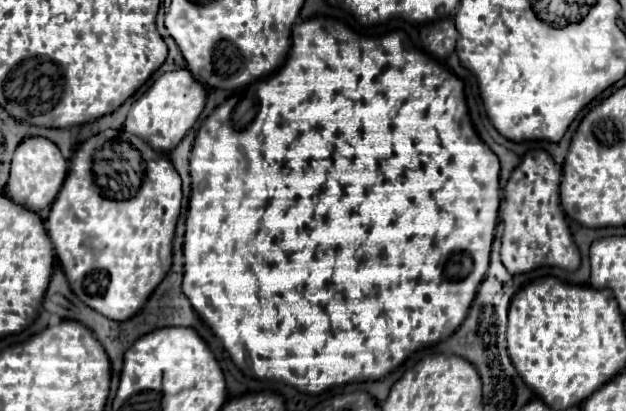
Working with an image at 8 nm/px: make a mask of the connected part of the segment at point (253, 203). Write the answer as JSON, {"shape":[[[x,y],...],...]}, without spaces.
{"shape":[[[315,17],[295,24],[291,40],[293,46],[287,62],[269,78],[251,84],[247,92],[235,94],[221,106],[217,106],[213,110],[215,114],[211,114],[201,124],[195,136],[195,144],[189,158],[193,184],[183,244],[183,292],[195,312],[205,320],[205,324],[213,332],[217,326],[219,340],[223,342],[231,360],[237,364],[237,368],[241,368],[245,376],[281,380],[301,392],[321,394],[331,386],[355,380],[379,380],[381,376],[389,374],[391,370],[403,364],[413,352],[449,338],[459,328],[475,298],[477,286],[481,284],[489,266],[489,252],[495,236],[499,210],[499,160],[479,138],[471,124],[461,80],[441,62],[435,62],[431,54],[425,54],[421,50],[405,50],[397,36],[385,36],[377,40],[357,36],[339,21],[326,17]]]}

